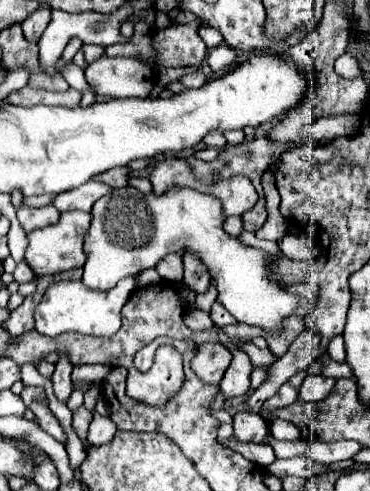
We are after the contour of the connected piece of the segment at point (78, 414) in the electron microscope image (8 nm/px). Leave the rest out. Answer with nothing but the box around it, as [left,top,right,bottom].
[73,406,93,440]

